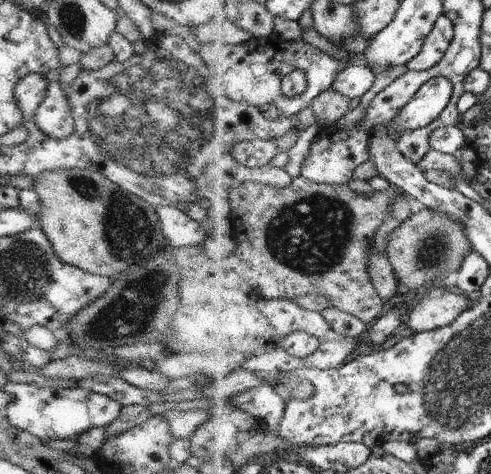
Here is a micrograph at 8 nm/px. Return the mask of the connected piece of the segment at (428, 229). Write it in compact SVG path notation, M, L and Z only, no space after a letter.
M426 207L413 214L388 236L387 255L398 274L403 290L418 290L425 286L439 285L450 274L458 272L463 260L473 250L462 222L452 220L442 212Z

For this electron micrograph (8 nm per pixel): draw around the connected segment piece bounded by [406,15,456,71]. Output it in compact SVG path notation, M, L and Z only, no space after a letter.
M442 15L427 39L424 50L414 60L410 60L406 64L409 71L430 70L434 66L438 66L444 60L454 42L455 30L454 20L450 16Z

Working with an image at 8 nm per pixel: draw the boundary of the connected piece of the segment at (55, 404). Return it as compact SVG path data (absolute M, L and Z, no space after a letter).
M8 382L2 390L10 396L2 414L8 424L30 432L44 441L75 440L94 427L107 427L120 416L122 404L102 393L86 391L80 387L61 388L42 387L35 383Z

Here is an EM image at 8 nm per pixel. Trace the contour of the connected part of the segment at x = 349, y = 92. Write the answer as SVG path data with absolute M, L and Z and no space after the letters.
M356 62L341 72L333 89L342 92L348 98L360 99L366 92L370 92L376 84L377 72L364 62Z

